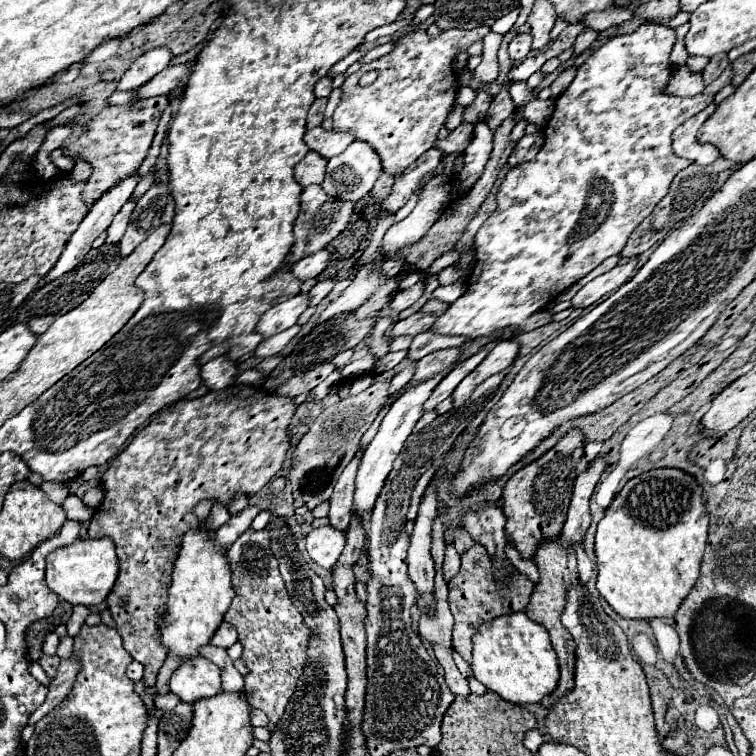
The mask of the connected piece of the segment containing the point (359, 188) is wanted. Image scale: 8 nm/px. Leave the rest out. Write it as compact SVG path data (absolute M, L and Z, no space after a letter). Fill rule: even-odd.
M354 141L344 153L328 161L322 189L338 199L360 201L372 191L380 171L382 167L376 151L364 141Z

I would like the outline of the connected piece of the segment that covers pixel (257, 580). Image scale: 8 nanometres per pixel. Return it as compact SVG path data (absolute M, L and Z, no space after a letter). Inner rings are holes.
M268 529L244 531L228 549L228 561L232 565L232 585L236 589L236 597L226 611L224 621L236 627L238 639L244 645L242 661L250 669L244 677L250 705L262 709L268 715L268 729L272 733L296 691L304 665L308 663L306 649L310 631L288 597L284 579L278 571L278 561L270 549Z

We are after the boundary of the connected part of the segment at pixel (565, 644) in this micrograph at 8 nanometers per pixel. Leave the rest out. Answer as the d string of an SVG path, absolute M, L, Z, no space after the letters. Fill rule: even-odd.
M560 539L556 541L546 541L538 547L536 551L536 557L534 557L534 563L540 571L540 583L534 587L534 593L530 597L530 603L526 607L526 615L544 625L546 631L550 633L552 637L552 647L556 649L558 653L558 659L560 659L560 681L558 681L558 687L554 689L554 693L550 695L550 703L556 703L556 699L560 699L560 695L566 695L570 689L572 689L572 683L574 683L574 653L576 653L576 643L572 643L572 635L568 635L568 629L562 627L562 621L560 621L560 615L564 611L564 601L566 601L566 591L572 583L578 583L578 565L576 565L576 553L572 547L568 545L562 545Z

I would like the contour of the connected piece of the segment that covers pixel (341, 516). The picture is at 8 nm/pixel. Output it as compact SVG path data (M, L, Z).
M356 455L350 465L342 471L334 493L330 497L330 513L328 521L332 527L338 531L346 531L350 517L352 517L352 497L354 497L354 479L356 479L356 469L360 465L360 455Z

